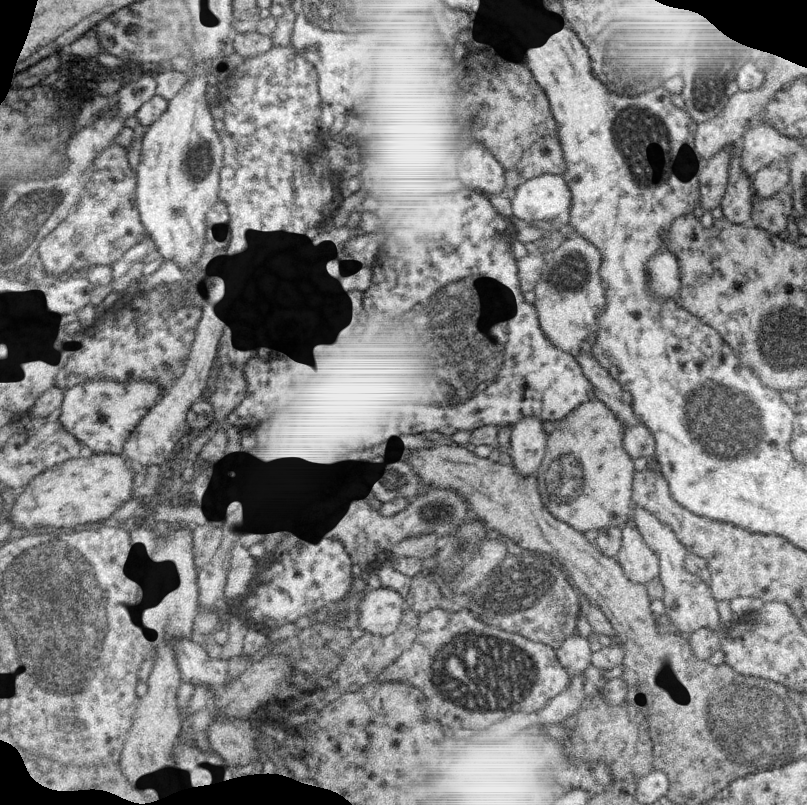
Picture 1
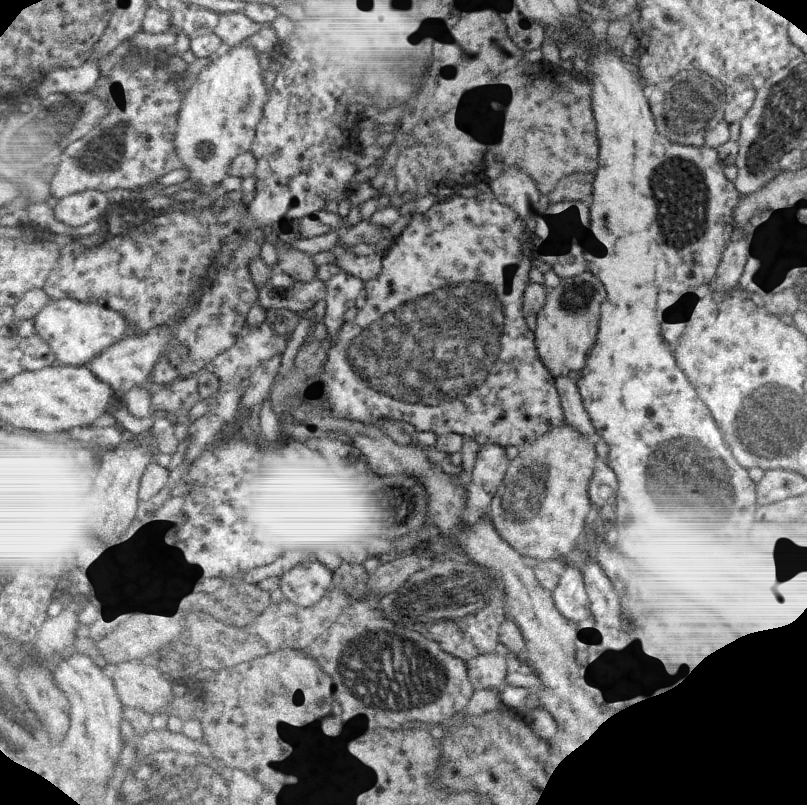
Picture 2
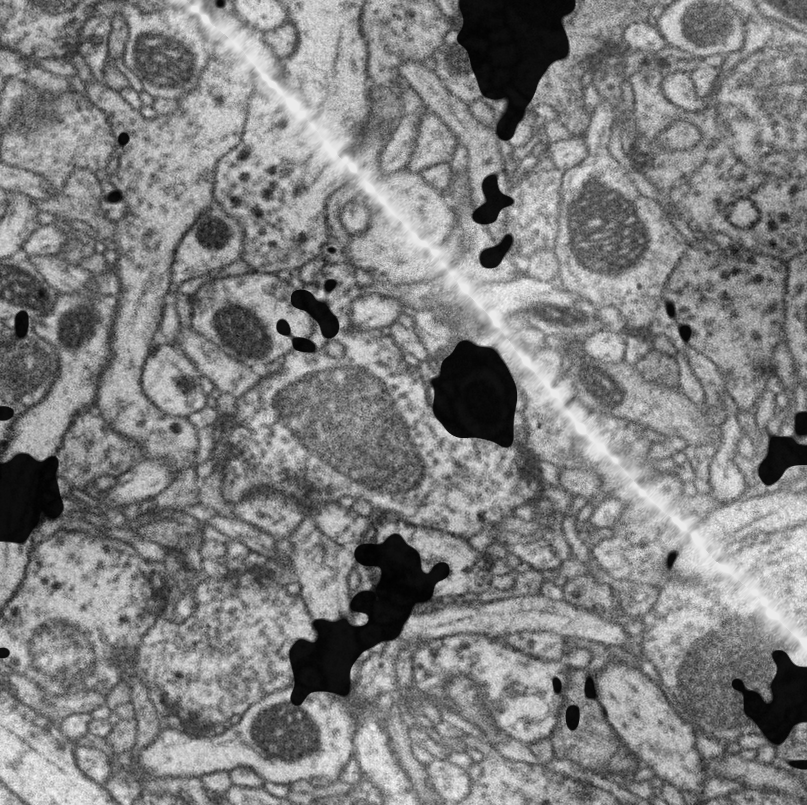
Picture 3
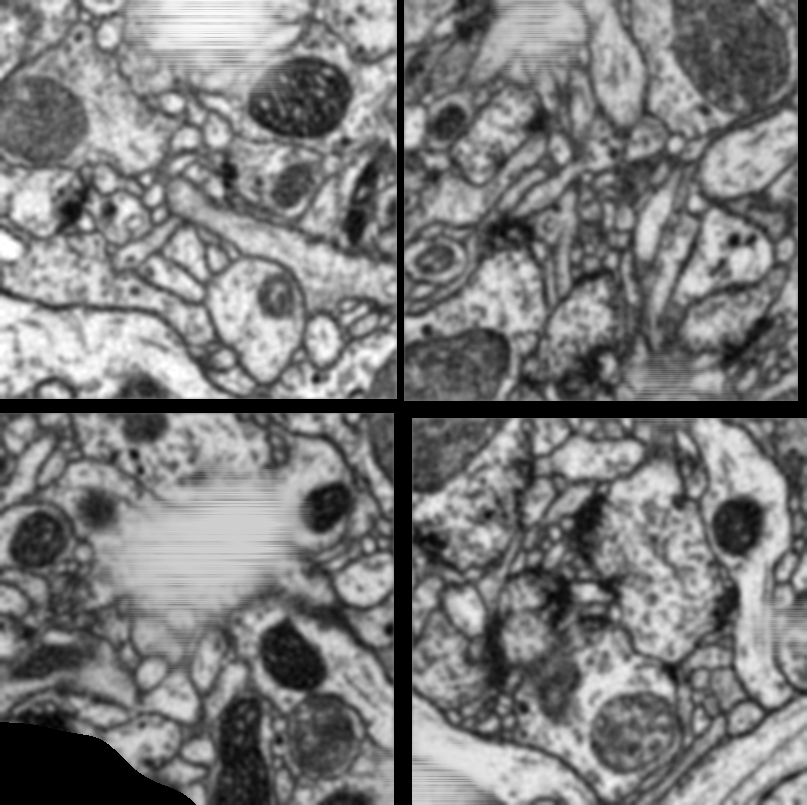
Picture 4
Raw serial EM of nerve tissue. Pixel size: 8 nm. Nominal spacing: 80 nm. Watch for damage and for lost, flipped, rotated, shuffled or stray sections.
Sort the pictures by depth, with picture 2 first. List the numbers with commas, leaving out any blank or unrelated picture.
2, 1, 4, 3

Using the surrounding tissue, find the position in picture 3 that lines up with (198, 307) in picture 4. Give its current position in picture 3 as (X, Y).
(385, 165)

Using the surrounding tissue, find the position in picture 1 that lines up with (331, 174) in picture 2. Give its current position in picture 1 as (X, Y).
(299, 207)

